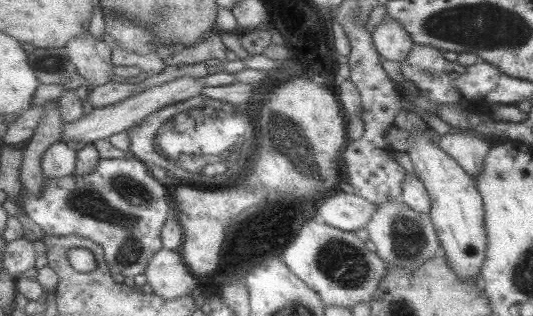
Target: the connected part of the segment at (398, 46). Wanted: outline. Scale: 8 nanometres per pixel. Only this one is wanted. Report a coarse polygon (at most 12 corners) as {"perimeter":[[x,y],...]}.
{"perimeter":[[389,17],[374,28],[384,59],[409,61],[416,42],[404,24]]}

